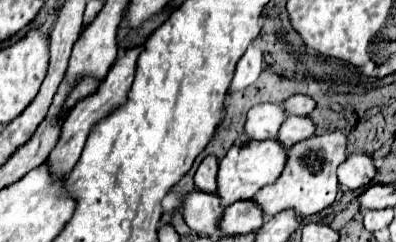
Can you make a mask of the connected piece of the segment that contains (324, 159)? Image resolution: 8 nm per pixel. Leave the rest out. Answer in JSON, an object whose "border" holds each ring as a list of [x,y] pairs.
{"border":[[[327,131],[323,135],[313,135],[309,139],[295,143],[287,151],[287,163],[281,177],[275,183],[257,191],[253,203],[263,211],[263,217],[273,217],[285,209],[293,209],[297,217],[315,215],[333,205],[339,191],[335,171],[345,157],[347,157],[347,137],[341,131]]]}

